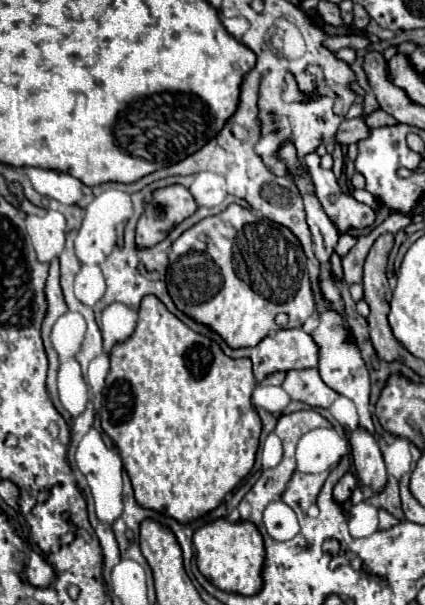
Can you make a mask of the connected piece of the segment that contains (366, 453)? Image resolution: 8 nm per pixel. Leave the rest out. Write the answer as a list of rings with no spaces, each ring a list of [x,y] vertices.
[[[357,428],[355,432],[351,432],[349,442],[353,448],[353,464],[361,484],[375,494],[381,492],[387,484],[387,472],[379,450],[379,442],[363,428]]]

